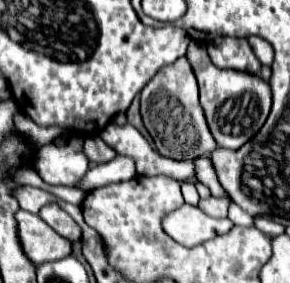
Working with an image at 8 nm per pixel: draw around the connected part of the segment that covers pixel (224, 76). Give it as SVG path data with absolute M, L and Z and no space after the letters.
M190 42L188 60L192 62L194 74L200 86L200 106L204 110L210 132L220 148L238 150L264 126L270 114L270 84L258 76L242 74L236 70L222 70L210 62L206 46Z

